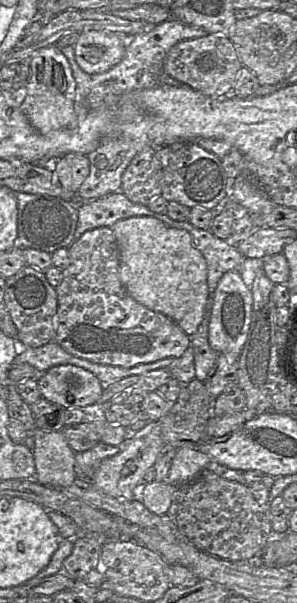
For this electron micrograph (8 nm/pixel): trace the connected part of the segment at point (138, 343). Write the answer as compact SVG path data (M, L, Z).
M98 227L86 231L77 241L73 242L68 247L69 252L69 265L62 271L62 281L56 287L57 294L57 314L56 314L56 331L54 341L60 345L68 353L91 362L109 366L117 366L123 368L132 368L134 366L146 363L156 362L158 360L174 357L179 358L184 351L190 346L190 338L185 334L182 329L170 320L165 315L152 311L142 304L135 301L124 289L119 277L120 267L120 251L115 235L111 227Z

